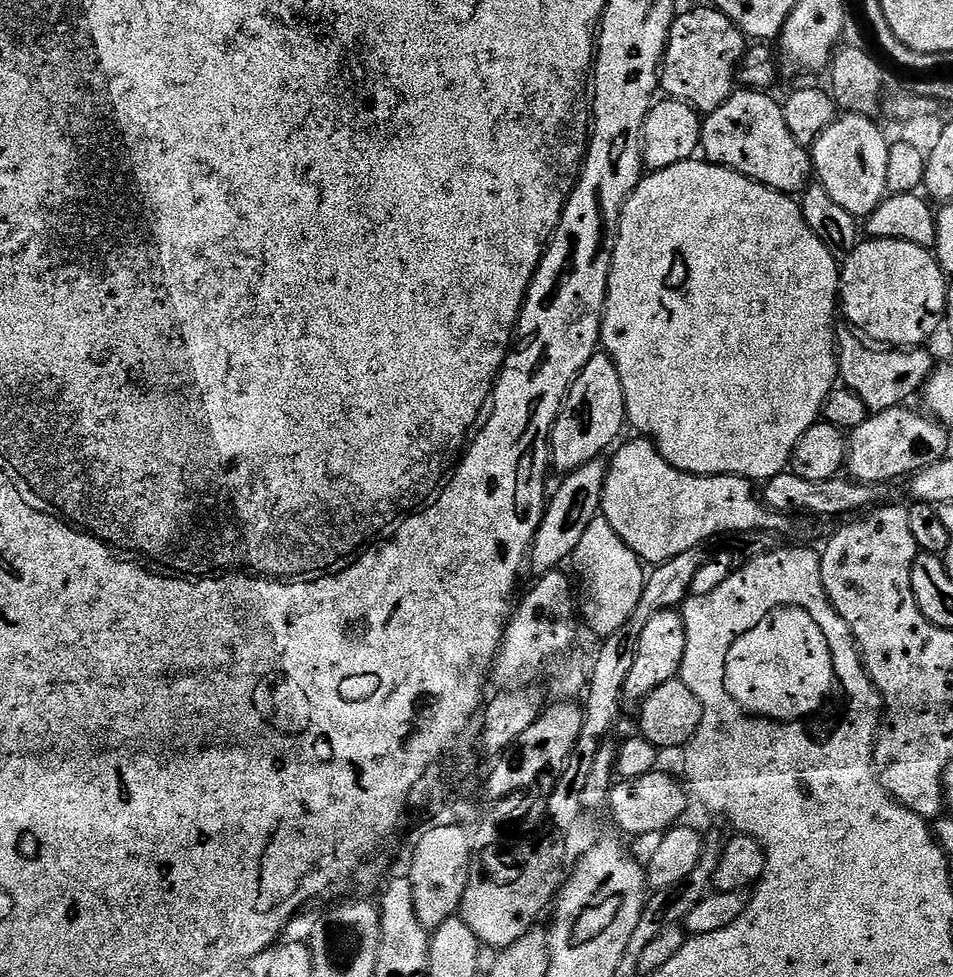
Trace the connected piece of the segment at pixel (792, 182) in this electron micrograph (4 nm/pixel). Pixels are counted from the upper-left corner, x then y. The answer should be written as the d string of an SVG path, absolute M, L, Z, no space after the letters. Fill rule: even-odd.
M736 90L725 104L718 106L718 110L707 113L700 126L700 147L703 159L723 168L733 168L738 174L779 192L803 193L814 176L812 157L809 149L800 144L798 138L794 138L794 134L790 134L790 126L786 126L781 101L768 95L772 94L764 90Z

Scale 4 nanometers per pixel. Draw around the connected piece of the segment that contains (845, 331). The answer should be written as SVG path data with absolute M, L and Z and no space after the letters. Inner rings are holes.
M837 327L838 376L843 387L849 388L854 394L858 394L858 398L862 398L869 413L901 407L915 392L917 395L923 389L934 371L932 356L924 352L928 350L923 347L911 350L885 350L880 346L869 346L863 339L856 339L860 338L851 327Z

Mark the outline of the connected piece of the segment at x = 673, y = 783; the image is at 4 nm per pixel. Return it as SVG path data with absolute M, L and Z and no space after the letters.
M663 770L642 774L642 778L633 780L621 779L619 782L613 783L608 795L607 811L612 811L613 822L622 831L629 832L632 836L653 835L652 837L655 837L681 823L680 815L688 808L689 796L685 785L681 784L670 773L663 772Z

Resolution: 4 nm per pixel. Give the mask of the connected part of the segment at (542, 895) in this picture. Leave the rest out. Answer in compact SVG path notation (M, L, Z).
M524 866L524 876L473 876L467 880L466 893L460 904L459 915L467 922L481 945L503 950L525 936L540 922L544 910L555 901L564 878L540 876Z

